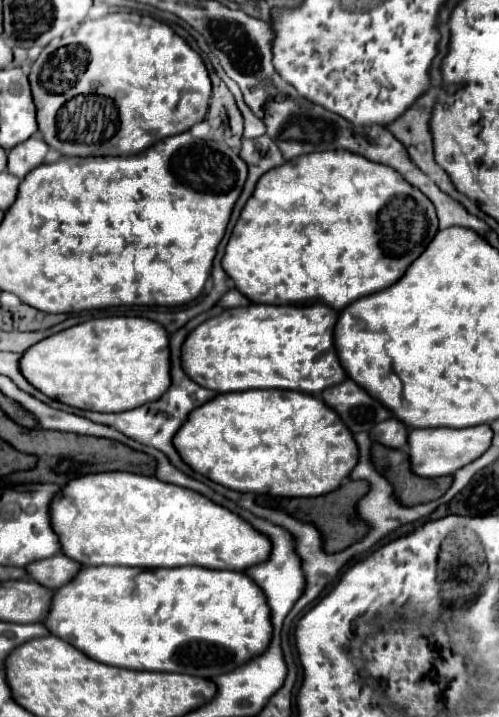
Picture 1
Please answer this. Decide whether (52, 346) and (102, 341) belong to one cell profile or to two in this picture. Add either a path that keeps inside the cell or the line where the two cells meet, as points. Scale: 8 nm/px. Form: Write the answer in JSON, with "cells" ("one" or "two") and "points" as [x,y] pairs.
{"cells":"one","points":[[77,356]]}

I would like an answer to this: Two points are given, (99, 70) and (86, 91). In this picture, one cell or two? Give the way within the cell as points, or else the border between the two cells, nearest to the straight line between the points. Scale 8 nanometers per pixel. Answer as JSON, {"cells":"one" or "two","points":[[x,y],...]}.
{"cells":"one","points":[[86,86]]}

